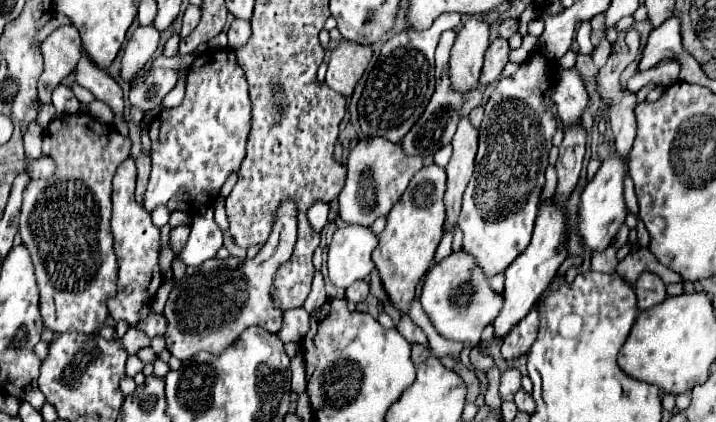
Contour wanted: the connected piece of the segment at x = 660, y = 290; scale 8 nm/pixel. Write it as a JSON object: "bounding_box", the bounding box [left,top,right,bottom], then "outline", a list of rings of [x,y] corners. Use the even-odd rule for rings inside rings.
{"bounding_box":[636,271,666,309],"outline":[[[644,271],[636,281],[636,297],[640,309],[650,309],[666,299],[666,285],[656,273]]]}

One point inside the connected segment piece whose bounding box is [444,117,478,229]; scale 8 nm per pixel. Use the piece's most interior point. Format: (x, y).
(461, 166)

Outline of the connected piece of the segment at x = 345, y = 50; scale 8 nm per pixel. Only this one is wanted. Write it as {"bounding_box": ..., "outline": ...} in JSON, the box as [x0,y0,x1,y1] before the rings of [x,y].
{"bounding_box":[326,41,372,97],"outline":[[[342,41],[330,55],[326,85],[346,97],[352,97],[352,91],[360,77],[364,75],[372,59],[372,47],[352,41]]]}

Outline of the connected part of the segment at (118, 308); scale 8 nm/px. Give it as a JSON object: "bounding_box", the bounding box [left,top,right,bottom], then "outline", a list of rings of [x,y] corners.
{"bounding_box":[110,157,162,325],"outline":[[[128,157],[120,163],[114,175],[114,191],[112,191],[112,235],[114,235],[114,253],[118,257],[118,291],[114,299],[110,299],[110,315],[114,321],[128,321],[130,325],[138,323],[138,309],[144,303],[152,303],[154,295],[162,283],[162,275],[158,269],[158,251],[160,251],[160,229],[154,227],[150,213],[134,203],[134,187],[136,187],[136,165],[134,159]]]}

